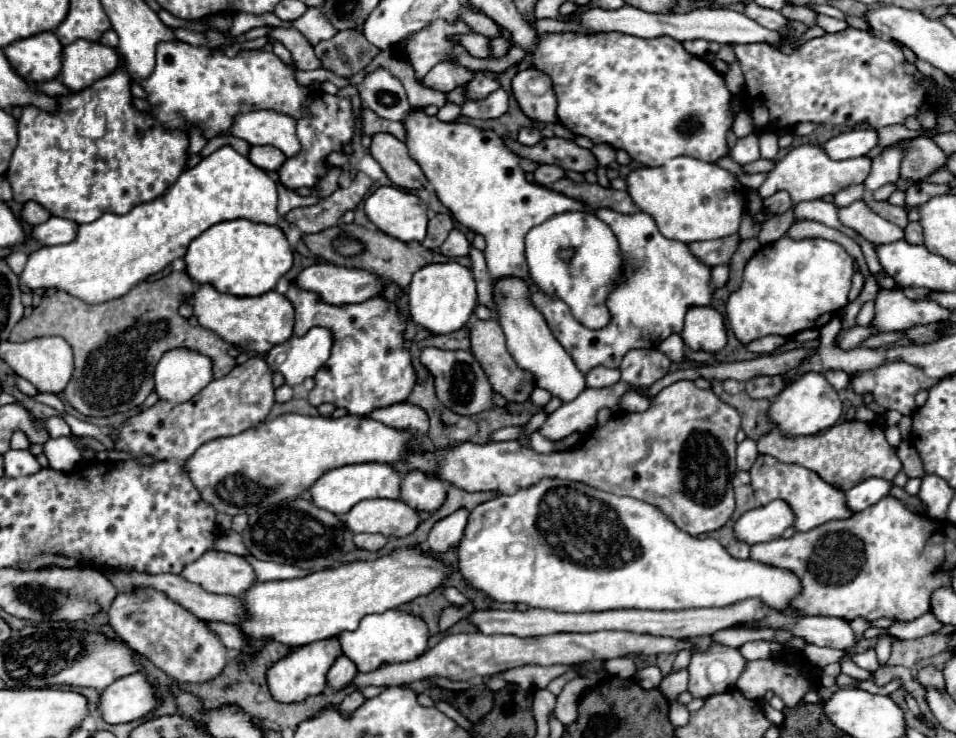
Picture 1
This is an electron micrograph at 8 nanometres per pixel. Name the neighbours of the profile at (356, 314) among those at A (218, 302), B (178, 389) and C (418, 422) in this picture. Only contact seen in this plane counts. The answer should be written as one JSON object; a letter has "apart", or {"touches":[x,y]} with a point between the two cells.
{"A":{"touches":[294,310]},"B":"apart","C":{"touches":[384,406]}}

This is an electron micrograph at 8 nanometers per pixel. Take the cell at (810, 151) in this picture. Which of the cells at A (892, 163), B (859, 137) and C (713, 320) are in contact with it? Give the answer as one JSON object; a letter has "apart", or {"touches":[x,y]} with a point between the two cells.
{"A":{"touches":[869,172]},"B":{"touches":[840,159]},"C":"apart"}

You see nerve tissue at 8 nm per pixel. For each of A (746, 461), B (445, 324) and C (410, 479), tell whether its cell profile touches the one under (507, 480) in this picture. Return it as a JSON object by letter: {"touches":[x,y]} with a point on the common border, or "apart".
{"A":{"touches":[735,458]},"B":"apart","C":{"touches":[429,475]}}

